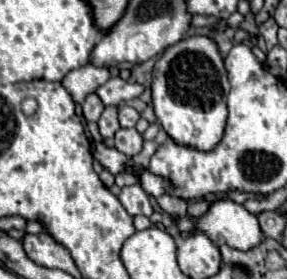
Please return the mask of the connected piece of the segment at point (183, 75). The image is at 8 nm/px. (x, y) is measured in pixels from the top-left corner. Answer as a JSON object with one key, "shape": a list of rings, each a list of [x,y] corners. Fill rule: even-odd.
{"shape":[[[191,35],[169,45],[153,69],[153,109],[161,127],[179,145],[213,149],[225,129],[229,81],[217,43],[205,35]]]}

